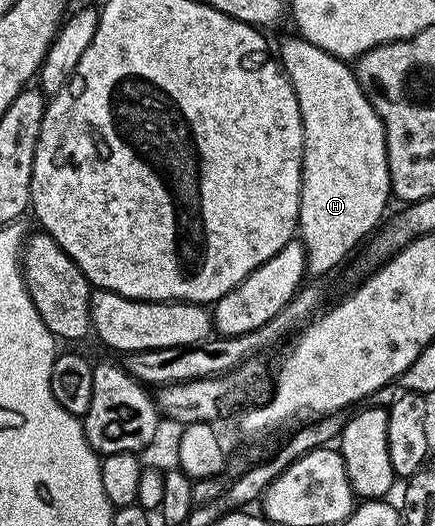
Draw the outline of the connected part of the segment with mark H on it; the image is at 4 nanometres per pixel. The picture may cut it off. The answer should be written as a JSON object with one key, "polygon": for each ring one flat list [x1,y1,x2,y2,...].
{"polygon":[[292,35,280,43,277,60,291,80,297,103,301,107,303,186,299,196,297,237,307,251,308,274,319,279,322,273,333,272,358,247,359,241,366,242,384,220,383,212,387,209,387,200,392,200,393,197,385,127,373,103,369,103,367,92,355,78,354,68,344,58,321,51,321,47]]}

